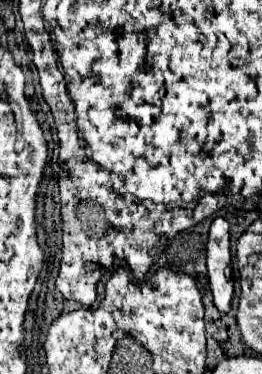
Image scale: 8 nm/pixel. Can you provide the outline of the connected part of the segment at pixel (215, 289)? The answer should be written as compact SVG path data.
M216 217L210 225L208 233L208 243L206 243L206 267L208 267L208 285L214 295L214 305L222 311L228 313L230 309L230 299L232 299L232 267L230 267L230 231L228 231L228 221L224 217Z

